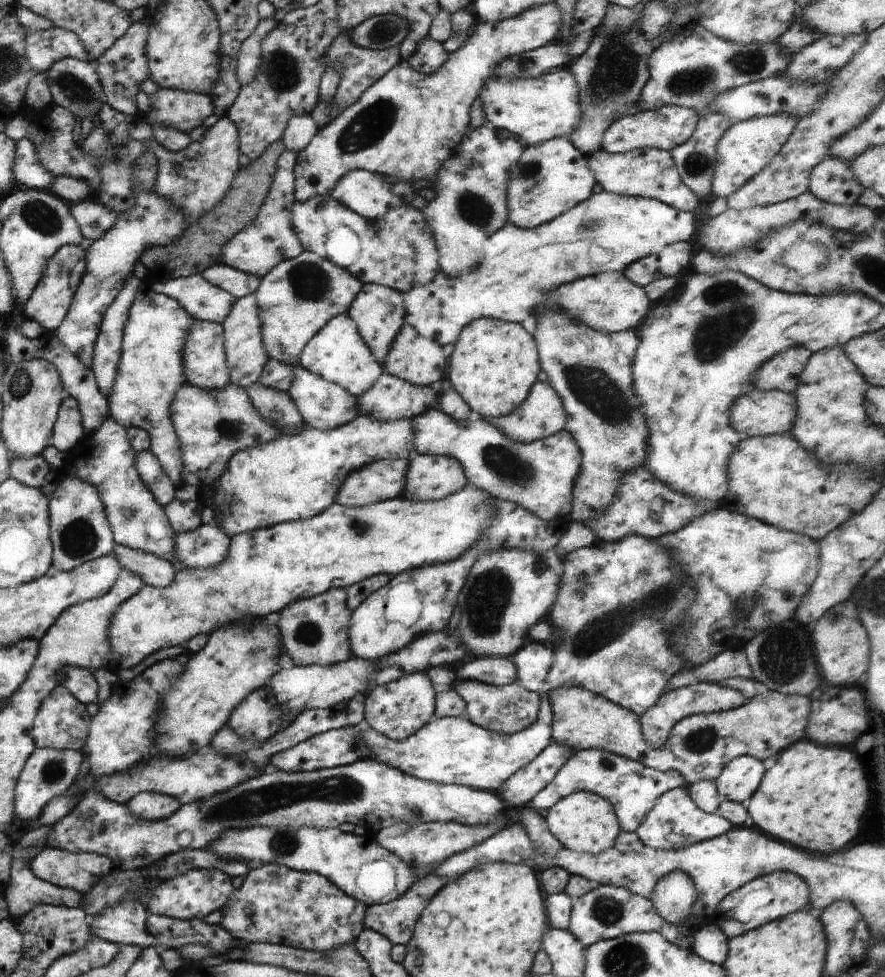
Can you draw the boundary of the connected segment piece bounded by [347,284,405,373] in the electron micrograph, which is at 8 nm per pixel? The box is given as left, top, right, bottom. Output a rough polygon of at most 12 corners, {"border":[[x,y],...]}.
{"border":[[362,284],[347,313],[385,372],[405,324],[402,294]]}

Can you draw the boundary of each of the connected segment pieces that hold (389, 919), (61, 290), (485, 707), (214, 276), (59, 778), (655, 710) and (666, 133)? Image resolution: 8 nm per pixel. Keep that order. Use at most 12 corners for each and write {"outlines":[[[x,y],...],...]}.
{"outlines":[[[416,880],[400,898],[370,905],[365,929],[408,945],[424,908],[444,886]],[[62,246],[24,306],[48,333],[70,313],[87,252]],[[461,680],[468,720],[496,734],[536,722],[539,694]],[[223,263],[201,276],[236,300],[253,294],[260,278]],[[37,749],[15,787],[15,819],[34,822],[80,774],[83,753]],[[699,681],[668,690],[639,718],[650,748],[693,715],[734,710],[740,690]],[[680,106],[635,110],[602,134],[602,149],[669,152],[696,129]]]}

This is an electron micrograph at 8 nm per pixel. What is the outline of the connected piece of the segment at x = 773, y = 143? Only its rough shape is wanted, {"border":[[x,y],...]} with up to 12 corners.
{"border":[[792,114],[733,124],[716,144],[712,194],[727,199],[781,152]]}

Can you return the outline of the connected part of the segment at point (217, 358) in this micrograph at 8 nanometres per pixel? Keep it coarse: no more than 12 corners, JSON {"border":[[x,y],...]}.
{"border":[[194,319],[182,350],[187,383],[229,385],[220,323]]}

